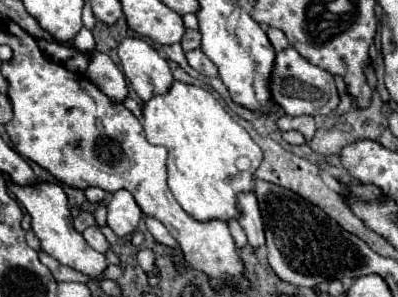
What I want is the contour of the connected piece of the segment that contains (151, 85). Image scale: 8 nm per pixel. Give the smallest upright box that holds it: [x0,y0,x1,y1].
[119,37,173,103]

